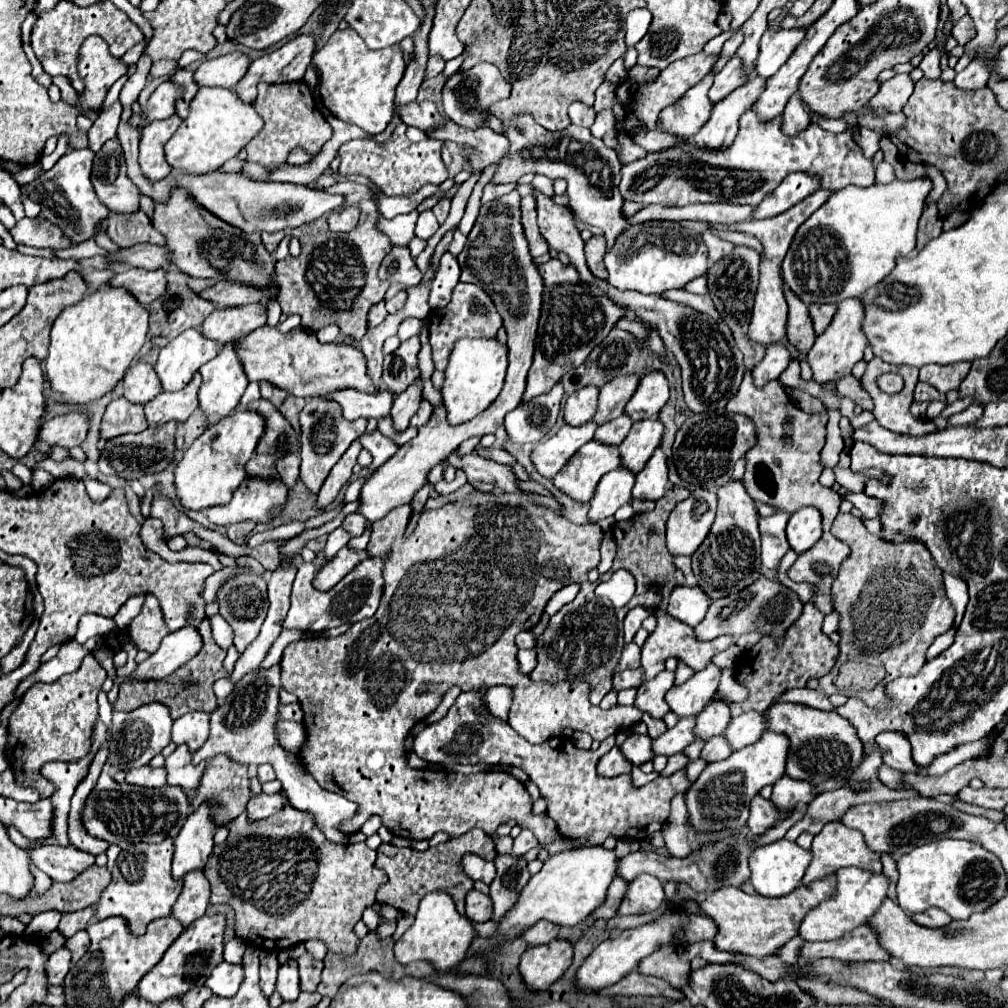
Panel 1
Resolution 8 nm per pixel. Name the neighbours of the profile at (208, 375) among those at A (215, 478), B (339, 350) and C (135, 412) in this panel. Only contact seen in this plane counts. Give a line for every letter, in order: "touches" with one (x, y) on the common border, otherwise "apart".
A: touches (221, 418)
B: touches (240, 362)
C: apart

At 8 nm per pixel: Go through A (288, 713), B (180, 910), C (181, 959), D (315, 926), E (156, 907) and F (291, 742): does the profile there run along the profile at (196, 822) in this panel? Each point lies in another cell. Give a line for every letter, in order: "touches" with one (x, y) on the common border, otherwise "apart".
A: apart
B: touches (191, 872)
C: apart
D: touches (208, 857)
E: touches (171, 863)
F: apart

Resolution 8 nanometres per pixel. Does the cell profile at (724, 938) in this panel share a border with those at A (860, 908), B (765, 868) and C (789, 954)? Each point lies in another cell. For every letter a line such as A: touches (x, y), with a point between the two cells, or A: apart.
A: touches (814, 906)
B: touches (779, 896)
C: touches (783, 944)

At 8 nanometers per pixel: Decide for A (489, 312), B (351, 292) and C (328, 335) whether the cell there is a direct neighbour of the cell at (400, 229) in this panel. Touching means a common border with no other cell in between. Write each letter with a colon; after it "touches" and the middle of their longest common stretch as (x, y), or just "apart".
A: apart
B: touches (381, 232)
C: apart

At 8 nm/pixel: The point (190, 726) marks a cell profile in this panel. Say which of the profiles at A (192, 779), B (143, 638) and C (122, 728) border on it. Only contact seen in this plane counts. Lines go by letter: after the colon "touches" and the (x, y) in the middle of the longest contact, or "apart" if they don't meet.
A: touches (187, 747)
B: apart
C: touches (171, 730)

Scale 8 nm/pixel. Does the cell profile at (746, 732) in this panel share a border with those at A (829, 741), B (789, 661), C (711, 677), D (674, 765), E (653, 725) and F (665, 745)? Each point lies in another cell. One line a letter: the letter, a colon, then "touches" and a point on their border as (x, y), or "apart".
A: touches (764, 722)
B: touches (747, 711)
C: apart
D: apart
E: apart
F: apart

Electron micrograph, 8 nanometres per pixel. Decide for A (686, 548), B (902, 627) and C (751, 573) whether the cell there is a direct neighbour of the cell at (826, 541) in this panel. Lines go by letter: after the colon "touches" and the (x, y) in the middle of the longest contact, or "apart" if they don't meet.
A: apart
B: touches (843, 560)
C: apart

